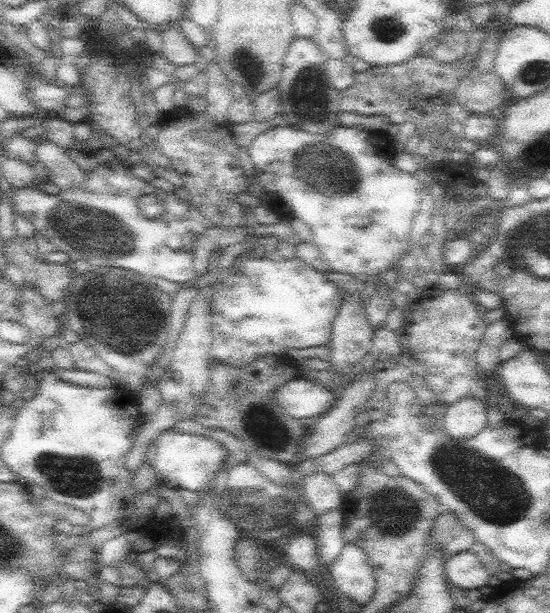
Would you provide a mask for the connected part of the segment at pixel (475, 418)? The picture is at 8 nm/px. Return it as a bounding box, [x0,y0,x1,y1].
[443,396,488,442]

